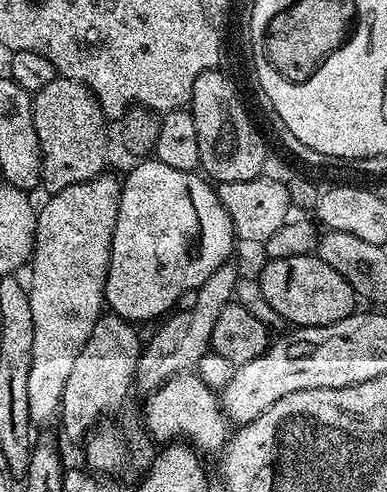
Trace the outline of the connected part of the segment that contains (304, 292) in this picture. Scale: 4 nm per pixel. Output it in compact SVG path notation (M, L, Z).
M313 253L298 257L268 259L265 267L258 272L260 288L266 293L266 301L280 314L281 320L296 327L321 327L345 319L352 314L358 303L358 296L352 290L342 273L334 273L326 261Z

